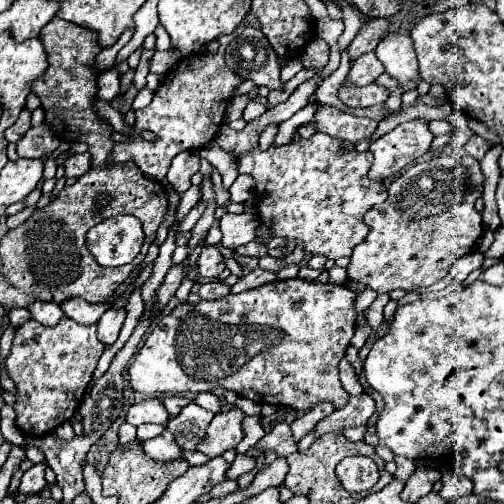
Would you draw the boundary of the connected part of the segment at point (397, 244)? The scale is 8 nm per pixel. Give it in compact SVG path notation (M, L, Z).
M444 155L406 167L390 183L388 199L364 215L364 223L370 227L370 235L352 251L348 279L362 281L378 293L388 293L394 289L424 289L446 277L450 265L458 257L470 253L482 235L482 217L474 207L476 197L480 197L484 189L482 181L484 177L478 161L468 155Z

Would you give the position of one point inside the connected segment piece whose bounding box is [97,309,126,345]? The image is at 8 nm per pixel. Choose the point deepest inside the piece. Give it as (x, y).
(112, 319)

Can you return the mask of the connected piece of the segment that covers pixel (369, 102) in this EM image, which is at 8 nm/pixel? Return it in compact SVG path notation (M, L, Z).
M370 83L366 87L346 87L342 85L340 87L340 99L342 103L346 103L348 107L374 107L374 105L382 105L386 99L388 99L390 91L376 85L376 83Z

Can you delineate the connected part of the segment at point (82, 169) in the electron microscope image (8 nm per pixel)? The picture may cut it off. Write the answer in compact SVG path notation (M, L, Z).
M82 153L82 155L72 155L66 159L64 163L64 171L66 171L66 177L78 177L78 175L84 175L90 167L90 155L88 153Z

